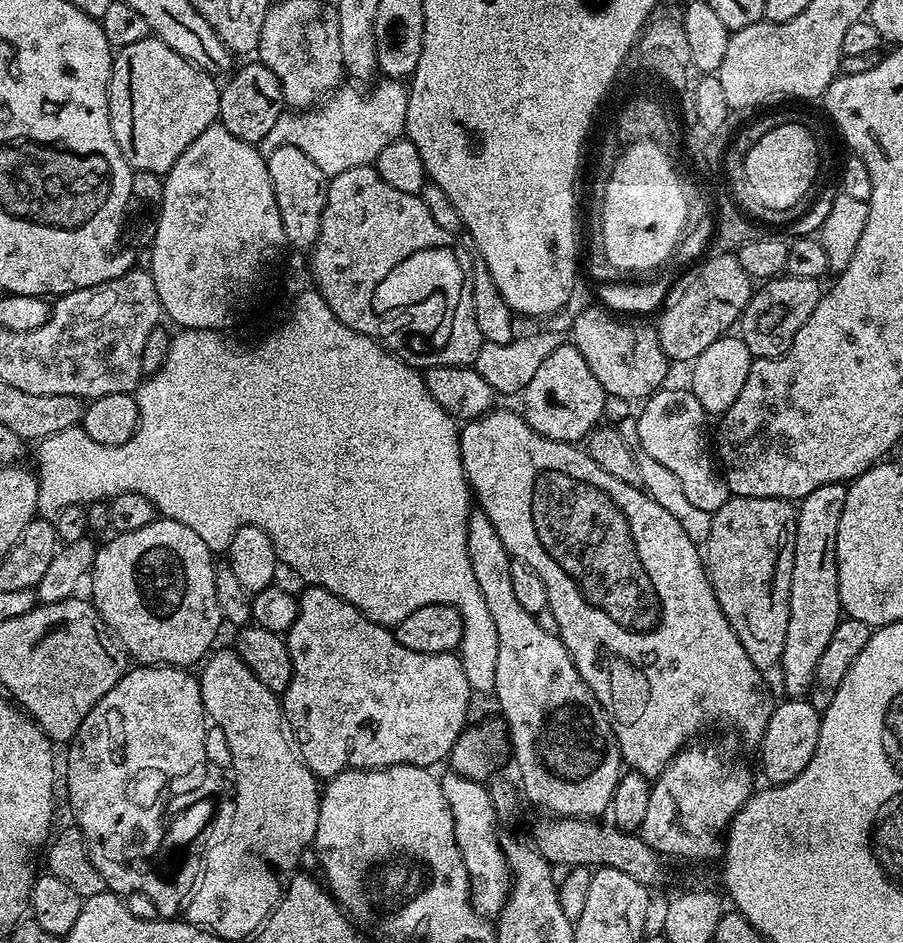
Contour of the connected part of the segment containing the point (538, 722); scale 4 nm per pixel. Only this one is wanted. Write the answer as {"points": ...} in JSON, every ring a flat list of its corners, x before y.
{"points":[[479,510,469,511,468,525,466,526,466,550,470,554,470,564,474,566,474,578,478,581,478,586,482,590,482,598,486,602,486,607,490,610,490,618,494,618,494,630,498,630,498,666,494,669,494,682,496,683,496,691,494,699,500,703,499,715,508,726,508,735,510,737,510,752,516,756,516,768,520,771,519,787,528,795,528,800,532,804,537,804,540,808,545,808,545,813,551,814,553,817,558,816,579,816,581,818,600,818,609,811,612,803,612,795,619,784,622,775,622,761,620,759,620,747,616,741,616,735,612,729,612,724,608,720,608,715,602,710,602,706,598,702,598,698,594,698,594,694,586,686,586,682,582,682,582,678,578,674,578,670,572,665,570,654,566,650,566,646,560,641,559,635,555,631,543,628,539,624,537,617,533,613,527,612,524,607,518,603,518,598,514,595,510,579,510,566,513,562,513,556,508,553,506,546,502,546,502,538,498,538,498,530,494,530,494,522,490,522,490,518,486,518,486,514]]}

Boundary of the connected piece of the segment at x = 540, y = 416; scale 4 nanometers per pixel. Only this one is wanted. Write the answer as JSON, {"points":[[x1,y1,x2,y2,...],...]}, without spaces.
{"points":[[565,342,557,343,542,366,538,366,534,378,530,378,530,382,524,387,522,399,522,415,534,431,551,440,576,444,583,441,603,421,600,419,604,416,606,393,598,378,594,378,590,366,586,366,586,358,582,358,576,345]]}

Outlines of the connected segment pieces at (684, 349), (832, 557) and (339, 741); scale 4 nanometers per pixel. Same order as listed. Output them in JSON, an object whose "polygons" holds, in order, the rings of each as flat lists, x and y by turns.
{"polygons":[[[712,254,701,259,695,266,689,267,673,283,654,320,658,338,662,342,662,350,669,361,685,360,691,362,720,336,729,331,728,328,737,323,754,291,754,281,742,266,739,255]],[[844,484,818,486,818,490,810,490,796,508,794,574,790,574,790,623,786,625,786,646,778,665,778,671,784,675,784,688,788,691,785,693,792,698,809,695,819,659,842,619,836,539,847,493]],[[311,586,299,593,296,605,296,617,286,633,288,641,288,653,292,663,292,677,290,686,282,694,282,707,287,727,294,737,295,747,300,753,300,759,305,766,315,774,317,778,331,778,344,772,348,768,389,768,395,764,413,764,419,768,431,769,432,764,439,760,447,761,452,755,454,742,464,733,469,723,468,707,472,704,474,693,470,682,466,682,466,670,462,670,462,661,459,655,443,652,442,654,418,654,414,650,406,650,396,641,395,631,389,630,385,625,375,624,370,618,366,618,350,602,330,594,325,588,313,588]]]}

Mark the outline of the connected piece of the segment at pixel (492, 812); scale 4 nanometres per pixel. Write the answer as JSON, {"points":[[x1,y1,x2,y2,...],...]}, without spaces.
{"points":[[451,770,445,772,445,776,441,775,439,781,454,818,454,838,458,842,468,878,472,881,472,905,482,917,499,917,500,911,508,903,512,873,508,870,508,859,504,857,502,840,496,837,498,813,492,801,492,793,479,780,471,780]]}

